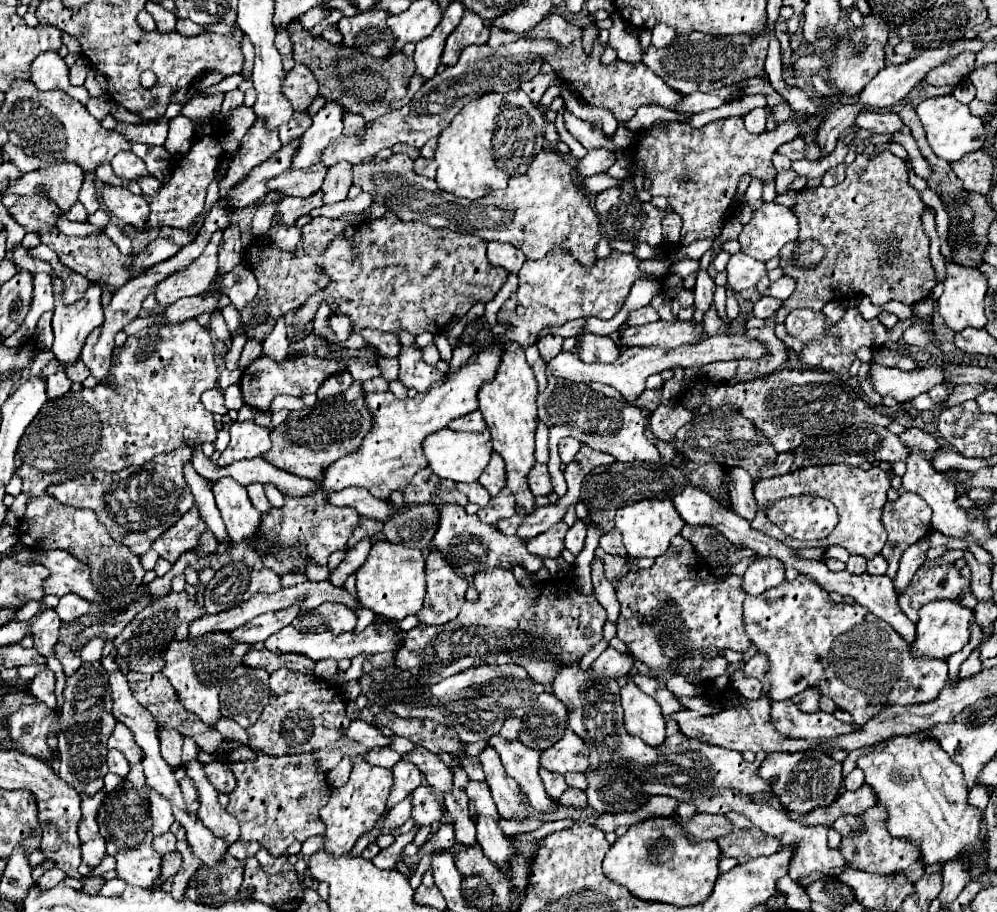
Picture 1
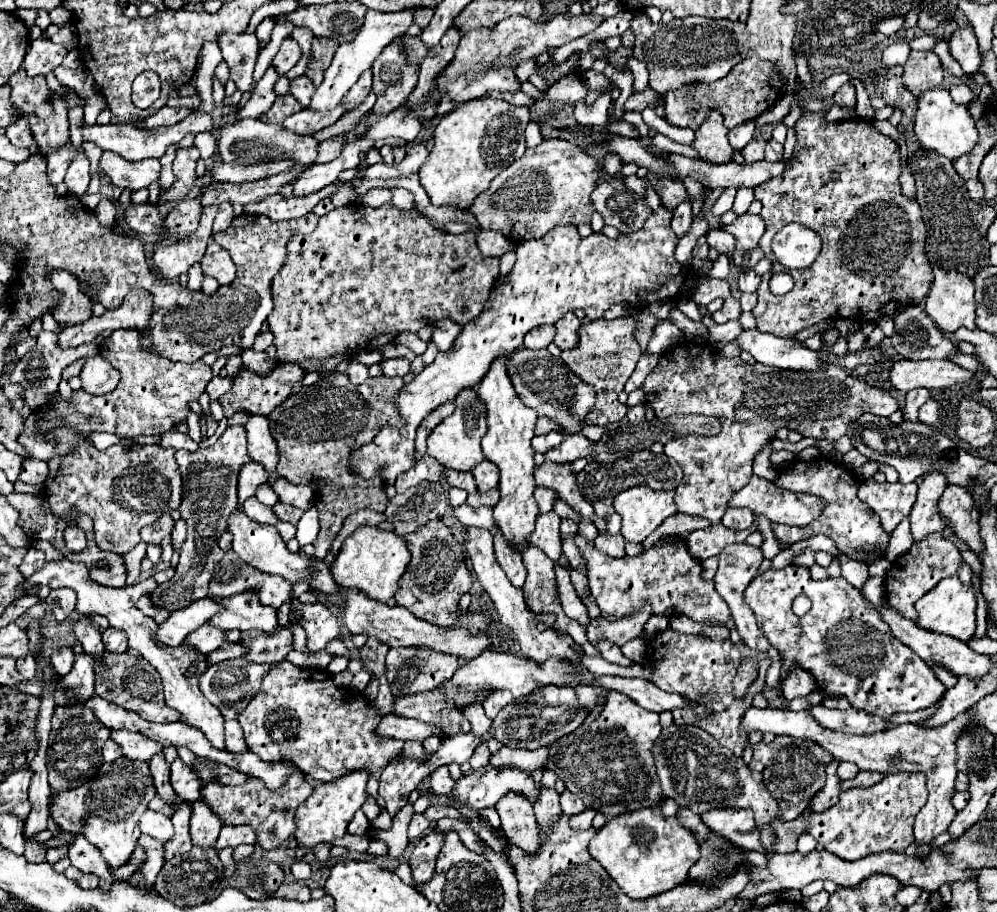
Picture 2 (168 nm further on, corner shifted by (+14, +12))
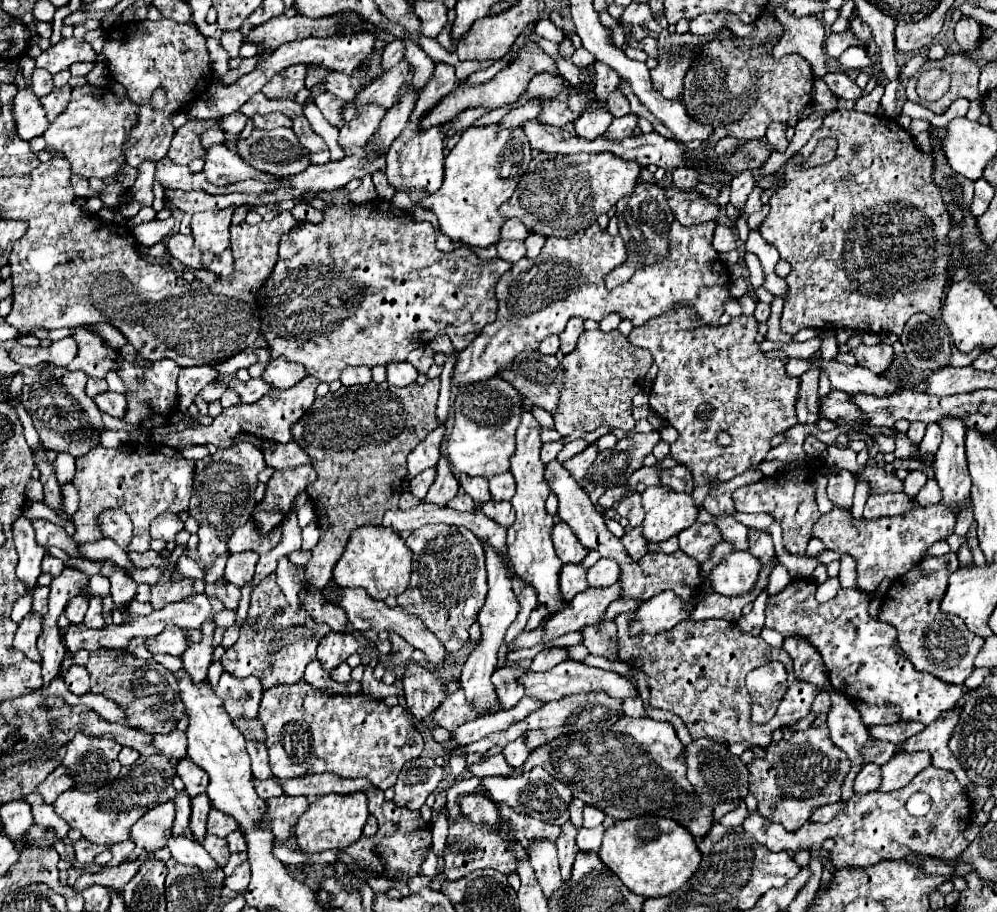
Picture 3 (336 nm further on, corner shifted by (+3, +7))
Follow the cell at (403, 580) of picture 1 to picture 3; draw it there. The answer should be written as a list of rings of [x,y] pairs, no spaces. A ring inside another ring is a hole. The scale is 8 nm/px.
[[[363,525],[355,529],[347,541],[341,559],[333,567],[333,581],[339,587],[365,587],[369,597],[387,599],[389,595],[399,595],[407,589],[411,575],[411,553],[397,531],[389,527],[369,527]]]

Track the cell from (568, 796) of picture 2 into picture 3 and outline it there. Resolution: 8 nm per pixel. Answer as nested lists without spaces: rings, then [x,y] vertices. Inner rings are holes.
[[[585,805],[585,809],[583,809],[583,825],[585,827],[597,827],[603,823],[603,819],[605,819],[605,813],[601,809]]]

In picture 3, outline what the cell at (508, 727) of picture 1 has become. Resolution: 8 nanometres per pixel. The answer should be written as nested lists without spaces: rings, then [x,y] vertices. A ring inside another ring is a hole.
[[[505,665],[493,673],[491,683],[497,691],[497,697],[503,705],[503,709],[515,707],[521,701],[521,697],[525,695],[525,689],[521,689],[521,683],[517,681],[517,677],[521,677],[521,673],[527,673],[527,671],[521,667],[509,667],[509,665]]]

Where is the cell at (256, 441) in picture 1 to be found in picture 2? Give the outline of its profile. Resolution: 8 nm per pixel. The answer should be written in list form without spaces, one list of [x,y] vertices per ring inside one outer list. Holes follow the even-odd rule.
[[[228,426],[214,446],[200,448],[198,452],[190,454],[188,466],[180,466],[182,470],[180,474],[184,478],[180,514],[188,524],[188,536],[180,550],[180,562],[176,566],[176,574],[172,576],[172,580],[158,584],[158,588],[148,596],[154,608],[164,608],[168,612],[174,612],[206,596],[206,588],[214,572],[214,566],[224,556],[224,550],[218,546],[218,536],[226,530],[226,518],[238,506],[238,496],[236,496],[238,472],[240,466],[246,462],[250,462],[246,450],[246,428]]]

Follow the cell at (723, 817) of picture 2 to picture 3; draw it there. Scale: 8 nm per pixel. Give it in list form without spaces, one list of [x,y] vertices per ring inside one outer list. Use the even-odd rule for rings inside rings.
[[[931,765],[903,789],[889,791],[889,793],[873,791],[867,795],[853,795],[847,801],[845,809],[839,811],[833,817],[833,821],[825,825],[807,821],[801,829],[789,833],[785,831],[783,825],[773,823],[761,817],[759,813],[753,813],[745,819],[743,829],[751,833],[757,839],[757,843],[765,845],[769,851],[785,851],[785,849],[789,849],[791,853],[797,853],[799,849],[809,851],[813,843],[823,843],[825,839],[833,839],[836,844],[832,849],[830,861],[836,869],[843,869],[845,867],[871,867],[877,861],[903,859],[911,853],[957,859],[969,847],[969,841],[963,835],[965,815],[967,815],[967,825],[969,825],[973,819],[973,805],[965,797],[965,791],[955,779],[955,775]],[[919,791],[931,797],[933,807],[927,815],[913,817],[909,815],[905,803],[913,793],[919,793]]]

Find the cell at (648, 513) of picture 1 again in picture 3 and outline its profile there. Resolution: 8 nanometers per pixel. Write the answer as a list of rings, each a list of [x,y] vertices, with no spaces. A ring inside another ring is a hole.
[[[655,485],[643,491],[643,509],[645,509],[645,521],[643,521],[643,537],[651,543],[667,541],[673,535],[679,535],[683,529],[693,525],[697,521],[699,509],[693,505],[693,497],[685,493],[677,493],[665,485]]]

